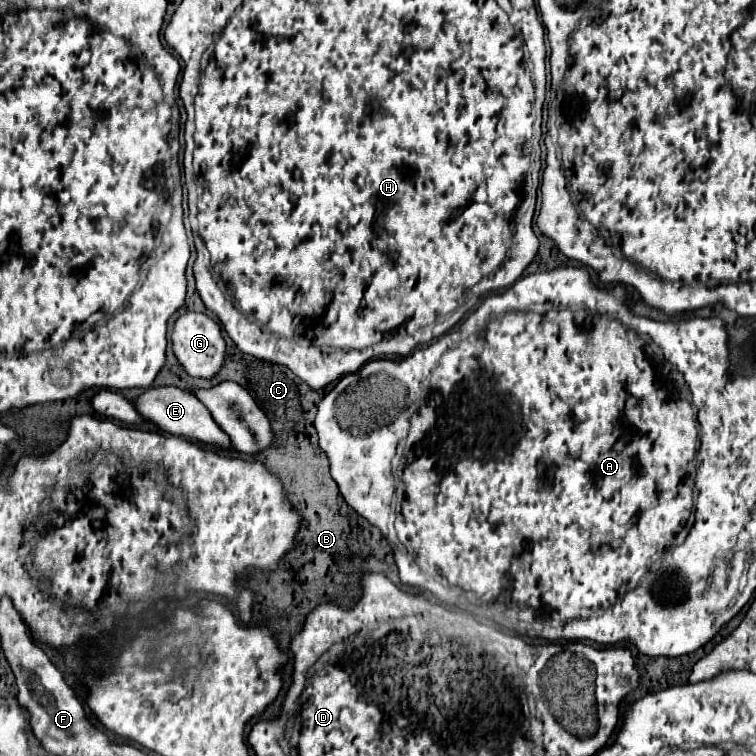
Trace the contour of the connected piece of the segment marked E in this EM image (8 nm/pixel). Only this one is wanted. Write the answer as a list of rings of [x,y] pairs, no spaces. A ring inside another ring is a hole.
[[[176,386],[148,388],[138,398],[134,398],[132,404],[138,410],[138,414],[142,414],[142,418],[146,418],[148,422],[154,422],[164,432],[184,436],[188,440],[198,440],[204,444],[218,444],[222,448],[230,448],[230,438],[214,422],[210,410],[194,394],[190,394],[186,390],[180,390]]]

